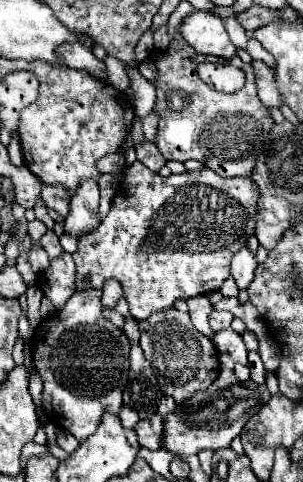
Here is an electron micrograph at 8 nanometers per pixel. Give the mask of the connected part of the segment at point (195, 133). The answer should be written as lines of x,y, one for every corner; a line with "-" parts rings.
175,37
169,47
155,57
157,81
153,85
157,89
155,113
159,115
155,145
167,161
185,163
187,159
197,159
223,179
249,177
251,169
255,169
255,157
259,157
261,143
267,139
267,129
271,129
273,117
257,97
255,75
249,63
243,63
239,57
221,59
223,63
237,65
247,75
245,87
229,95
211,89
199,79
197,65
203,61
217,63
217,57
197,55
181,37

